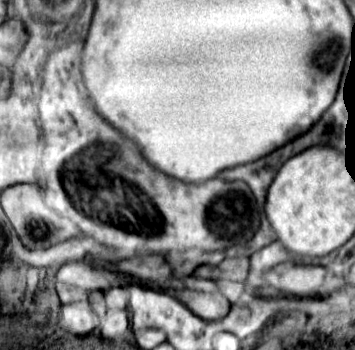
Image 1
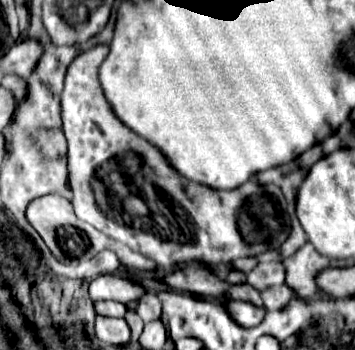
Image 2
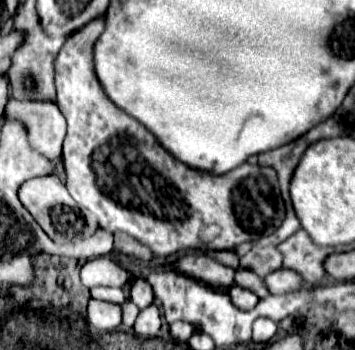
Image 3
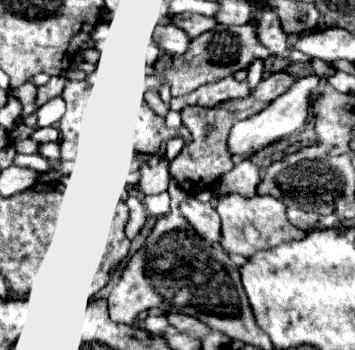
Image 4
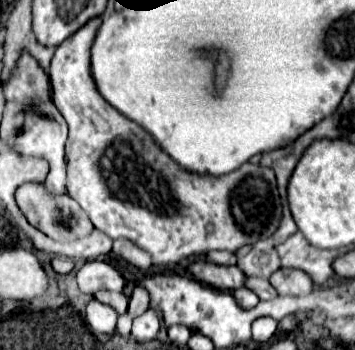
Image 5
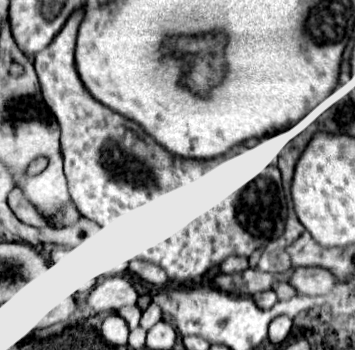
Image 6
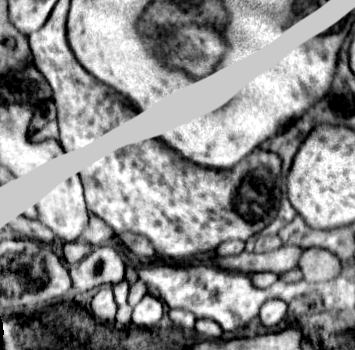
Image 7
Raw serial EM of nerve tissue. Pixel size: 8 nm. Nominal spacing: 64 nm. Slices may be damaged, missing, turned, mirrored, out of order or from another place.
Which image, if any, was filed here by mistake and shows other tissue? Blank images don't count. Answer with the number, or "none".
4

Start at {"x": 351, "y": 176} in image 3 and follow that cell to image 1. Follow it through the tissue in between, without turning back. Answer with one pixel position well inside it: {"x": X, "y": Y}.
{"x": 314, "y": 202}

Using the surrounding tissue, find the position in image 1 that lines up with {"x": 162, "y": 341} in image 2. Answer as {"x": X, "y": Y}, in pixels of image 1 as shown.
{"x": 125, "y": 334}

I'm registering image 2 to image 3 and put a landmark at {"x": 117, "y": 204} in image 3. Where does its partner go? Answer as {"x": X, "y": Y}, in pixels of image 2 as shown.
{"x": 121, "y": 223}

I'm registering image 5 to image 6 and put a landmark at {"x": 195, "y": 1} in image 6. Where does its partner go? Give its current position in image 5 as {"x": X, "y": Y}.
{"x": 209, "y": 9}

